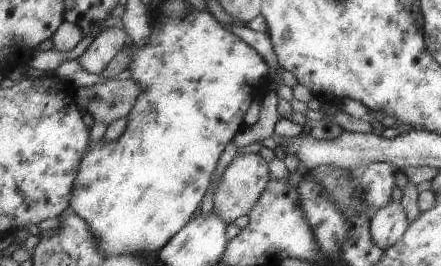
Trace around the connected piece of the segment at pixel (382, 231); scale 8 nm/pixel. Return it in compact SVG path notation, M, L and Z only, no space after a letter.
M402 201L390 202L375 214L375 218L372 218L373 240L377 246L382 246L383 250L389 250L402 240L410 224L410 218L403 208Z

